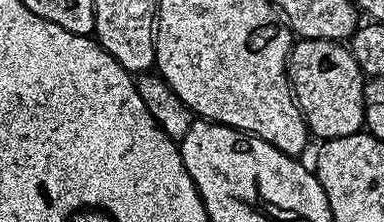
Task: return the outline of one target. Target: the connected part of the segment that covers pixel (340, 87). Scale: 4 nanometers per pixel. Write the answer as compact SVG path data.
M299 39L287 58L287 74L307 130L316 140L360 134L363 127L365 76L350 46L333 39Z

